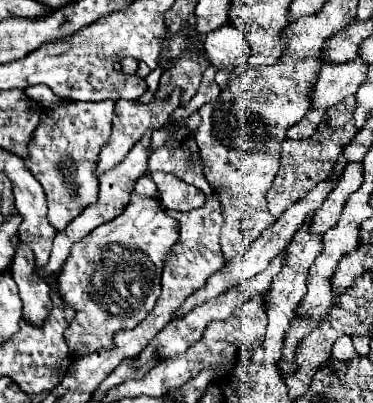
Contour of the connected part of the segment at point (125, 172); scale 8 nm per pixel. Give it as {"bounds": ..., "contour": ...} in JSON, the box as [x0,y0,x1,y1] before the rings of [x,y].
{"bounds":[44,129,156,271],"contour":[[[148,129],[148,131],[144,133],[144,137],[132,147],[132,151],[126,155],[124,161],[120,161],[116,167],[108,169],[106,173],[102,173],[102,175],[98,177],[98,179],[100,179],[98,201],[92,203],[92,205],[88,205],[88,209],[86,209],[84,213],[80,213],[80,217],[76,217],[76,219],[68,225],[68,229],[64,229],[64,233],[56,233],[56,237],[54,237],[54,247],[52,247],[52,253],[50,253],[50,261],[48,261],[48,265],[44,267],[44,271],[56,271],[56,269],[60,269],[60,267],[64,265],[64,261],[68,259],[68,253],[70,253],[70,249],[72,249],[72,245],[74,245],[76,241],[84,239],[84,237],[86,237],[90,231],[94,231],[98,225],[112,221],[116,215],[120,215],[120,213],[124,211],[124,207],[126,207],[128,201],[130,201],[130,193],[132,193],[136,181],[138,181],[142,175],[146,175],[146,171],[148,171],[150,143],[152,143],[152,133],[154,133],[154,131],[156,131],[156,129]]]}

